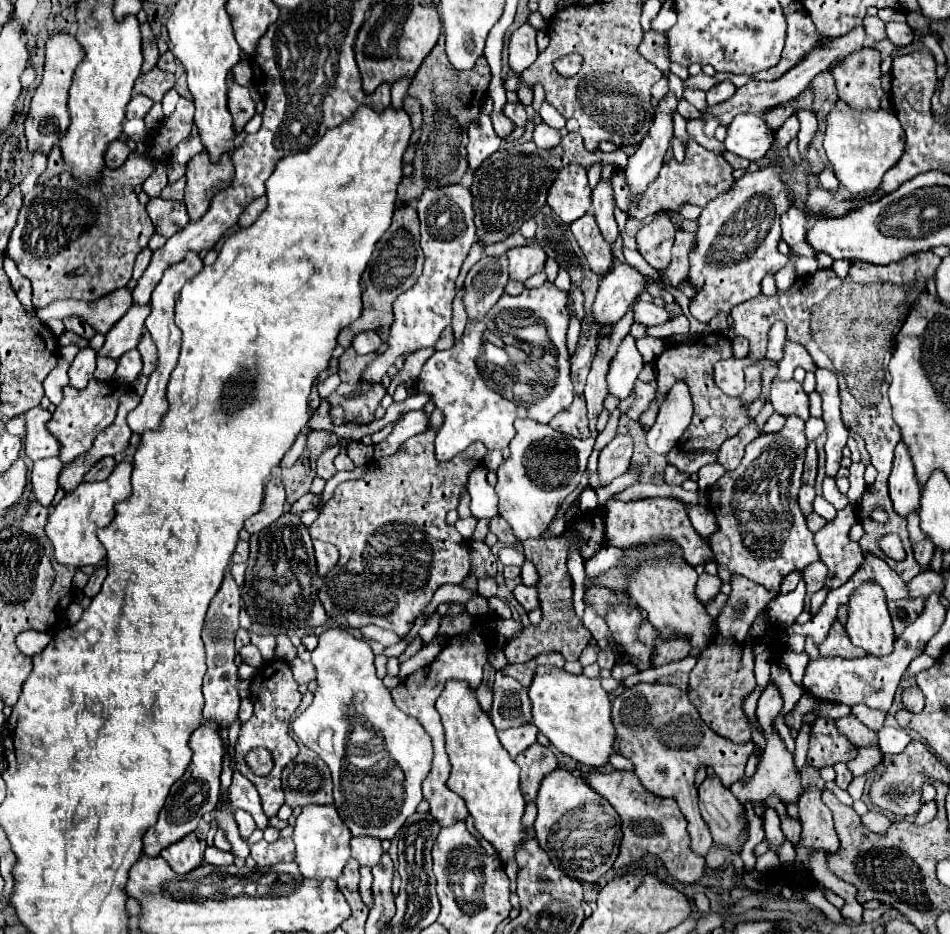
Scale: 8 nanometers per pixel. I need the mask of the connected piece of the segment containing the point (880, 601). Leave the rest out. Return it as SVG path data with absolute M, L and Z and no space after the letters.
M866 583L862 585L860 589L856 589L850 597L850 603L848 603L848 623L846 623L846 633L850 637L850 641L864 649L868 655L876 655L876 657L882 657L882 655L888 655L892 653L892 645L896 641L894 637L894 629L892 629L892 621L890 621L890 613L888 613L888 607L886 607L886 597L884 597L884 591L880 589L880 585L874 585L874 583Z

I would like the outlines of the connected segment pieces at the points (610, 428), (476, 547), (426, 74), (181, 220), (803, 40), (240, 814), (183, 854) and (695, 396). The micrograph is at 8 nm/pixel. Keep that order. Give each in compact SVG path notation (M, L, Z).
M616 408L611 413L605 429L600 434L598 434L594 448L601 450L614 438L614 436L617 434L616 426L618 425L620 417L620 410Z
M470 541L470 561L472 561L472 575L496 577L496 557L492 555L486 541Z
M444 35L438 39L430 55L424 59L420 69L416 71L406 93L408 97L414 97L420 101L424 125L420 129L420 139L416 143L416 153L412 161L414 171L410 177L402 177L398 185L400 205L410 205L410 201L420 199L420 193L424 189L436 189L436 187L460 183L462 175L468 171L466 129L472 121L476 121L476 117L482 111L482 101L488 95L488 83L490 83L490 67L486 57L480 57L474 69L458 71L452 67L452 63L446 57Z
M156 197L156 199L150 199L150 203L146 205L146 211L156 227L156 233L164 237L172 237L188 223L188 215L182 201Z
M786 13L786 21L788 21L788 35L780 63L764 73L758 73L758 77L752 79L756 81L780 79L788 69L792 69L800 59L804 59L818 43L826 41L826 37L820 37L820 33L816 33L816 27L808 17L808 13Z
M236 809L234 811L234 817L236 817L236 823L240 827L240 835L248 841L248 837L252 835L252 831L256 829L256 823L252 819L252 815L248 811L242 811L242 809Z
M190 833L184 839L162 849L160 855L166 859L166 863L172 867L172 871L178 875L186 875L192 869L202 865L202 847L198 843L196 833Z
M708 333L706 339L696 337L690 343L676 343L674 347L666 347L664 353L656 361L656 367L658 367L656 397L650 403L650 409L646 409L644 415L640 415L640 419L638 419L640 427L646 431L652 427L656 413L658 413L664 397L672 389L672 385L676 381L684 381L690 387L690 395L692 395L692 403L694 403L694 415L692 415L692 423L684 431L684 437L680 437L680 441L678 441L678 449L718 453L720 445L728 437L734 437L742 427L746 427L750 423L750 419L744 413L746 405L760 397L760 369L758 367L748 369L750 373L746 373L746 391L740 397L728 397L716 387L714 377L712 377L712 367L718 359L726 359L726 357L732 357L732 341L720 333Z

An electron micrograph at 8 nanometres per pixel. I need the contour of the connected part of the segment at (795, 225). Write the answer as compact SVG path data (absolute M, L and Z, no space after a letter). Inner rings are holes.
M786 213L782 217L782 239L792 247L794 255L790 259L804 257L814 257L814 249L806 241L806 231L810 225L812 217L807 213Z

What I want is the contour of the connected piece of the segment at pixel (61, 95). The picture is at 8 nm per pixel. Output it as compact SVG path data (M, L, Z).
M54 33L48 41L46 41L46 61L44 61L44 75L42 75L42 83L38 85L34 97L32 97L32 105L30 105L30 113L26 117L26 139L28 139L28 151L42 151L42 153L50 153L50 149L60 141L60 137L66 133L68 123L70 123L70 113L68 113L68 89L70 89L70 81L74 75L74 69L78 67L78 63L84 59L84 49L82 45L76 41L74 35L70 33Z

